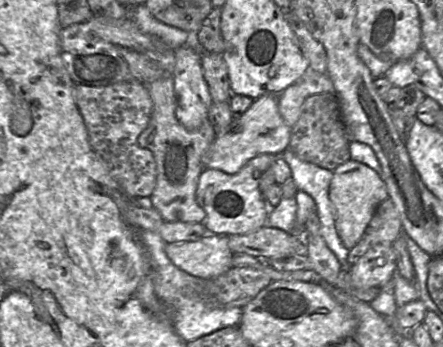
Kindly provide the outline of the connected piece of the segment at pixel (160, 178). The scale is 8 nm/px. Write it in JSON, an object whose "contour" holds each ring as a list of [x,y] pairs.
{"contour":[[[172,72],[149,84],[147,89],[153,110],[148,127],[138,137],[138,144],[152,152],[157,165],[156,187],[150,197],[153,207],[166,222],[204,223],[205,211],[196,202],[196,191],[206,153],[217,137],[215,131],[209,120],[193,131],[178,121]]]}

